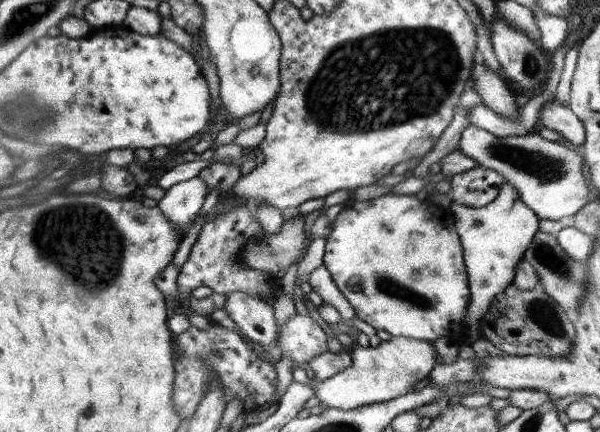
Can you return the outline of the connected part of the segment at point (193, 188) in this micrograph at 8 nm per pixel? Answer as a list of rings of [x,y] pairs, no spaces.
[[[196,176],[187,181],[175,183],[166,189],[165,195],[159,200],[157,207],[168,220],[179,229],[188,227],[193,223],[208,193],[207,184]]]

